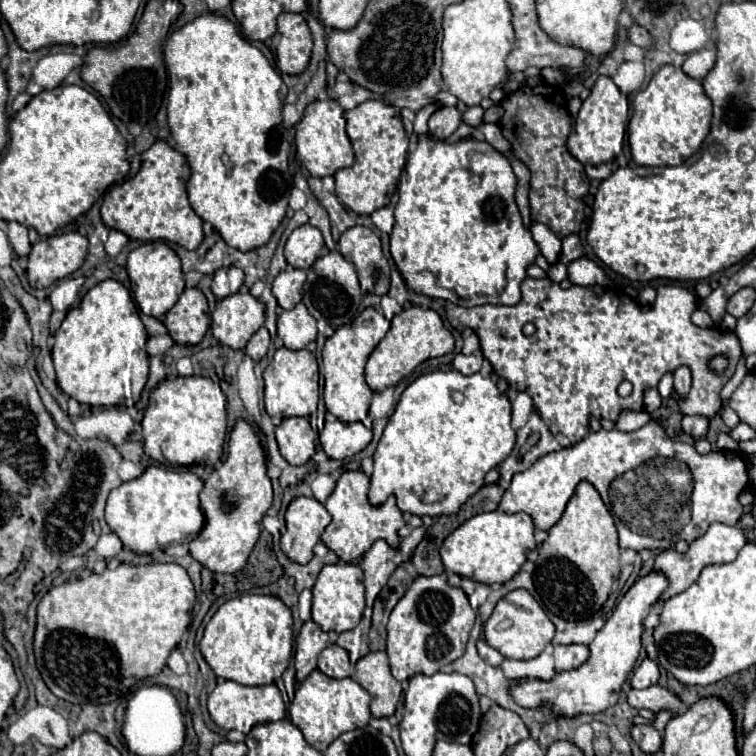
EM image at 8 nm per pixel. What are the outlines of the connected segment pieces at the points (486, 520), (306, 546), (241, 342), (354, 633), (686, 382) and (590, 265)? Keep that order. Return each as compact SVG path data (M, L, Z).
M500 510L482 512L458 526L442 544L440 556L446 570L456 572L464 578L484 582L484 584L502 584L512 580L512 576L526 562L530 550L536 548L534 524L526 512L506 514Z
M298 496L286 510L286 532L280 548L284 554L298 562L308 564L314 556L312 548L320 542L324 528L330 524L330 514L316 498Z
M248 290L226 296L212 312L212 332L224 346L242 350L252 334L264 326L266 306Z
M363 617L354 630L342 632L336 640L336 644L340 644L344 650L348 650L352 664L370 652L368 645L370 627L371 619Z
M680 366L674 370L674 388L680 388L680 398L684 398L688 394L692 380L690 380L690 368L688 366Z
M578 258L572 264L568 264L568 280L578 286L592 286L592 284L612 286L614 284L606 276L606 272L596 262L592 262L588 258Z

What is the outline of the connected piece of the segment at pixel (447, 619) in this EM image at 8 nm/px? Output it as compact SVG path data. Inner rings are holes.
M420 576L412 582L408 592L402 596L402 600L396 604L396 608L390 614L386 631L386 653L390 656L390 670L392 676L400 682L410 680L414 674L436 674L442 666L458 660L464 654L468 634L474 626L476 612L470 608L470 602L462 588L454 588L448 584L448 576Z

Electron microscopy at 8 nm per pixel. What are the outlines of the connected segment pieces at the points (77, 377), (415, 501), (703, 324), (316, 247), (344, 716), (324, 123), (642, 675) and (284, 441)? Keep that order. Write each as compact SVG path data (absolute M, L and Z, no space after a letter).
M104 280L92 286L82 296L80 304L66 314L54 338L56 344L52 348L52 360L56 368L56 382L62 388L62 392L76 398L80 404L88 404L88 406L135 406L148 380L146 352L148 334L140 320L138 308L124 284L120 284L118 280Z
M436 370L416 378L400 396L394 414L390 416L384 434L374 452L374 472L370 480L370 504L380 506L394 494L398 508L416 516L456 514L460 506L484 486L488 470L504 462L516 444L512 428L512 406L504 392L498 390L490 376L464 376L458 370Z
M696 308L696 310L692 312L692 324L698 326L698 328L712 328L712 326L714 326L712 318L708 316L708 312L704 312L704 310L700 310L700 308Z
M304 224L288 236L284 246L284 256L290 266L306 270L322 254L322 248L324 248L324 238L320 230L310 224Z
M314 670L296 690L290 704L290 718L302 730L306 742L318 752L324 752L340 734L364 728L370 722L370 694L352 678L336 680Z
M316 100L306 106L304 118L296 124L296 158L316 178L330 176L336 170L354 164L354 150L346 134L344 110L336 100Z
M650 658L642 660L642 664L634 670L634 676L630 680L632 688L648 688L652 684L656 684L660 678L660 670L658 670L658 664L652 662Z
M284 418L276 428L276 440L280 446L280 454L290 464L306 464L314 455L314 440L317 433L310 428L306 418Z

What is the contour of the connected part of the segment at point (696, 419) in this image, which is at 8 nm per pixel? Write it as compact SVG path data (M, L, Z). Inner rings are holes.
M684 416L682 430L692 438L702 438L708 432L709 422L710 419L704 416Z

